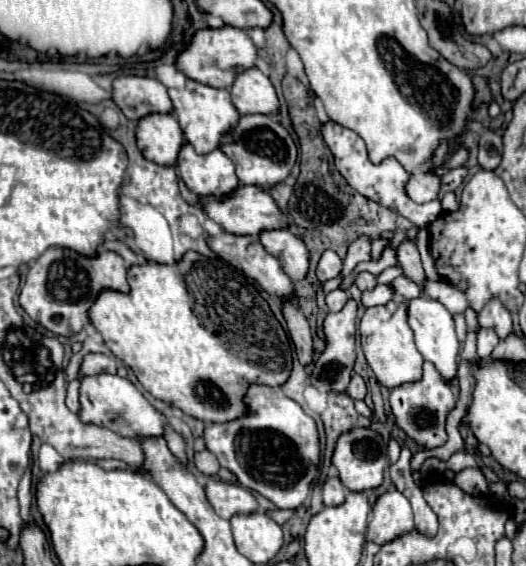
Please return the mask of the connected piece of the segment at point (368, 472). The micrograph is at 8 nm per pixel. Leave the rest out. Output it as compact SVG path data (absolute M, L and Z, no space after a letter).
M356 428L348 434L342 434L338 438L338 444L336 444L336 450L332 456L332 464L338 468L340 480L350 492L366 492L366 490L378 488L384 480L386 462L388 462L386 442L372 428Z

